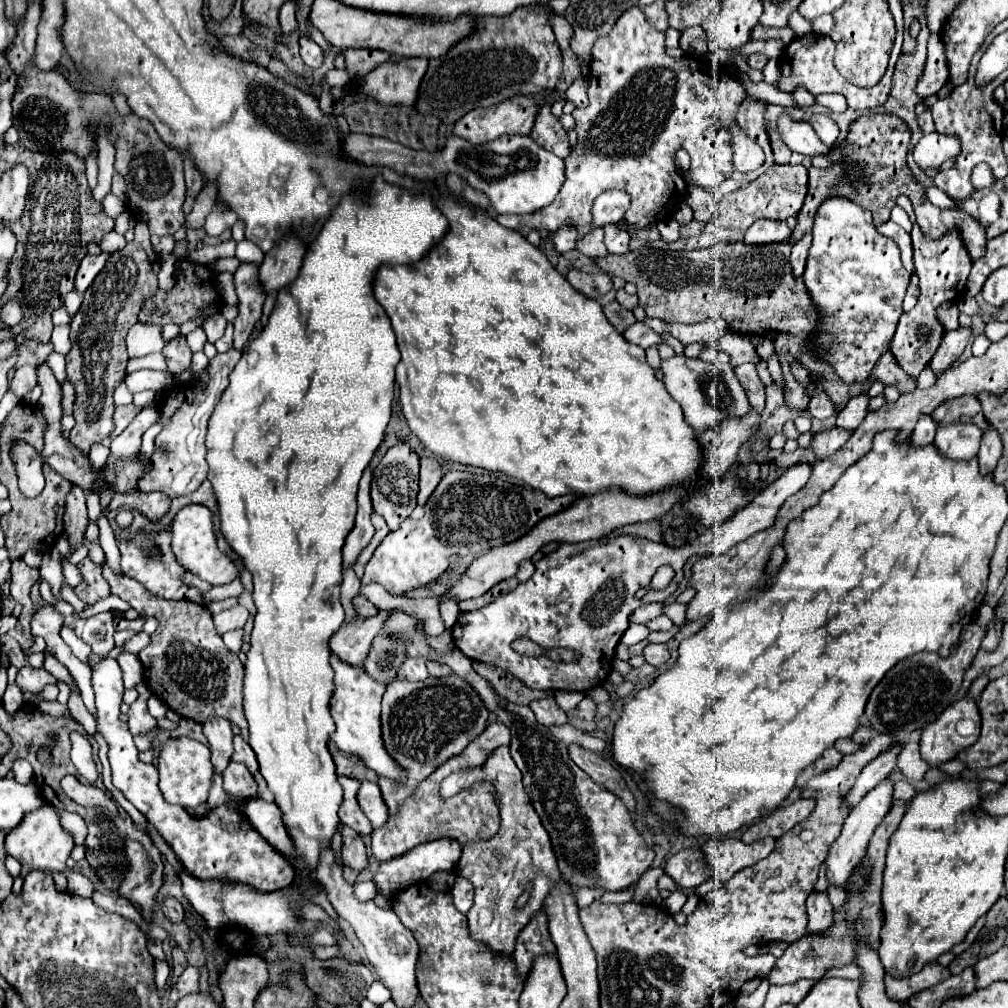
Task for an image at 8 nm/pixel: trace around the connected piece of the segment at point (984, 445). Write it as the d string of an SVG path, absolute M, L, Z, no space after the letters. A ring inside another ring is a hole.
M987 423L987 429L981 437L981 447L979 447L979 469L981 473L993 473L999 457L1001 457L1003 445L1001 445L1001 437L997 433L997 429L991 427L991 423ZM983 457L983 463L981 463Z

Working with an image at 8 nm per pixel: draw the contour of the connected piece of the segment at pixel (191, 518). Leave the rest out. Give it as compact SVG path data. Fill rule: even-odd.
M187 505L181 509L175 519L173 519L173 543L171 549L177 557L177 561L191 573L199 575L211 585L223 585L231 583L233 579L239 577L239 571L235 563L219 551L217 547L217 537L213 531L213 513L205 505Z

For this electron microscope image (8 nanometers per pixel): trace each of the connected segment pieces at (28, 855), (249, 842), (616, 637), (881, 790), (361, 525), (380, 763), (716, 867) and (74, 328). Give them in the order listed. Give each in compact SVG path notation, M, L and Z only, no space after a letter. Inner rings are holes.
M45 803L41 809L37 809L33 813L29 813L29 817L25 817L25 821L21 825L17 825L17 829L7 833L7 837L5 837L5 851L11 857L15 857L19 863L29 865L31 869L39 869L39 871L65 872L68 884L74 885L74 888L67 888L67 891L73 895L90 898L94 890L92 882L86 876L83 880L82 875L72 872L66 865L73 845L75 843L73 843L71 835L67 835L61 829L59 817L49 803ZM72 878L76 878L76 880Z
M105 657L93 667L91 685L95 691L95 721L97 729L107 741L109 747L109 763L113 771L113 785L157 827L163 839L173 847L183 867L197 875L199 879L223 879L223 881L239 881L251 885L259 891L279 891L293 883L293 867L287 859L275 851L243 817L237 809L217 807L205 819L191 819L181 805L171 805L165 801L159 779L151 777L157 773L155 765L147 765L139 759L139 749L133 743L133 735L125 721L119 719L121 703L123 703L123 679L121 667L115 659Z
M797 463L797 465L789 467L787 471L783 471L783 475L777 481L767 485L751 501L749 507L739 511L733 519L725 521L723 525L705 530L693 542L688 542L683 547L669 547L669 545L663 545L663 543L655 543L655 541L641 539L641 537L631 537L631 535L609 537L605 541L589 541L589 543L577 543L577 545L561 543L557 551L545 555L543 559L539 559L535 563L537 569L535 569L533 577L527 583L519 583L517 589L513 589L507 595L497 597L493 603L485 605L483 609L461 613L457 623L453 625L453 643L469 659L491 663L491 665L499 665L499 667L507 669L509 673L513 673L515 677L519 677L521 681L525 681L525 685L531 687L531 689L543 689L543 691L557 691L557 689L563 689L563 691L589 691L589 689L601 685L609 677L611 661L615 659L615 647L621 641L621 635L625 633L625 629L629 627L629 615L633 613L633 609L637 609L643 603L665 601L677 589L677 585L679 585L679 581L683 577L683 565L692 555L704 556L726 553L733 545L741 543L743 539L751 537L753 533L759 533L759 531L767 529L769 525L773 525L775 517L777 517L779 509L783 507L783 503L787 501L787 497L791 497L797 491L801 491L803 485L807 485L809 477L811 477L811 465L809 463ZM665 563L673 563L673 569L675 569L675 577L669 583L669 587L663 589L663 591L647 591L641 599L637 599L635 597L637 591L639 589L649 589L655 571L661 565L665 565ZM517 637L529 637L533 643L537 643L541 649L547 649L547 651L555 649L555 647L575 649L583 657L577 663L555 663L555 661L549 661L545 655L543 657L521 657L521 655L517 655L511 649L511 643Z
M887 775L875 789L871 789L865 799L855 805L849 813L849 817L845 819L845 825L843 825L843 831L839 835L839 839L833 843L833 849L829 849L829 855L827 855L827 879L829 883L835 883L839 887L845 885L845 881L849 879L849 873L855 869L857 863L861 863L861 859L865 857L867 853L867 845L869 845L869 839L873 837L877 825L885 819L885 815L889 813L891 809L891 801L893 801L893 781L891 781L891 775Z
M371 467L365 469L363 477L361 477L361 485L359 485L359 495L357 495L357 503L359 503L359 511L357 511L357 519L355 519L355 527L351 529L351 533L345 539L343 545L343 565L353 565L357 561L357 555L361 553L361 549L371 541L373 537L373 525L371 525Z
M331 655L331 667L335 669L335 691L329 707L333 721L337 725L331 739L337 743L341 751L357 753L357 757L361 757L361 761L365 761L365 765L369 765L369 769L375 769L379 775L391 777L395 781L405 781L405 771L387 755L381 739L379 715L381 715L381 697L387 685L369 677L369 673L363 667L355 667L341 661L337 655Z
M711 837L703 843L701 851L709 859L711 877L717 881L729 881L737 871L755 865L757 861L765 859L775 849L775 839L765 837L757 843L745 845L741 839L729 837Z
M139 215L137 225L135 225L135 239L125 245L125 249L115 251L105 269L95 277L95 281L89 285L89 289L83 295L81 309L75 313L71 321L71 351L67 353L67 379L73 383L77 399L75 399L75 427L71 429L69 441L83 453L89 453L89 447L95 443L101 443L105 437L109 437L113 429L113 391L115 387L125 381L127 377L127 345L125 345L125 335L131 325L137 323L137 315L143 307L143 301L147 297L153 297L157 291L157 273L159 273L159 257L151 247L149 241L149 225L145 221L145 215Z

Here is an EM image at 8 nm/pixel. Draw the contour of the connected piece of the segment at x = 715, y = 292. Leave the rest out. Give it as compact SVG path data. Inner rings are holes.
M795 237L783 241L783 243L769 243L769 245L745 245L743 241L739 243L717 243L711 245L709 249L699 249L699 251L659 251L653 247L641 247L635 253L625 253L625 255L605 255L601 259L595 259L595 263L605 271L607 275L621 277L625 281L631 281L637 285L639 293L639 305L645 309L649 317L665 319L671 323L699 323L711 317L723 317L729 325L731 331L741 333L741 335L761 335L769 337L775 343L775 353L779 355L781 367L785 371L785 401L789 407L795 409L805 409L808 407L810 398L805 393L805 387L795 381L789 363L793 359L801 361L807 369L815 369L819 381L823 383L825 393L831 397L831 401L843 409L849 397L855 397L861 393L857 385L841 385L821 361L817 361L809 353L809 345L805 345L805 339L801 339L801 333L809 337L813 333L813 321L817 321L817 311L813 309L813 303L809 301L809 295L805 289L801 289L801 277L793 277L789 269L789 253L791 247L795 245Z

